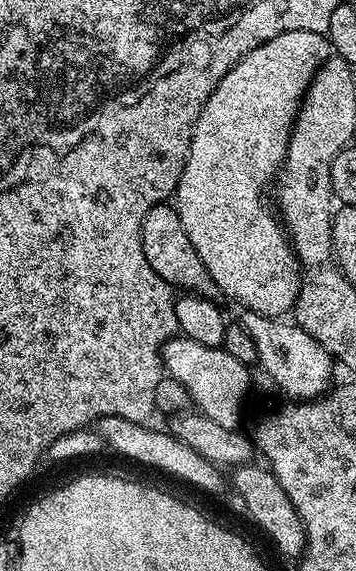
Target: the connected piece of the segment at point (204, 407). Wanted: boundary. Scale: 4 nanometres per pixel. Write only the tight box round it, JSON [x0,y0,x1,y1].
[162,335,251,428]

